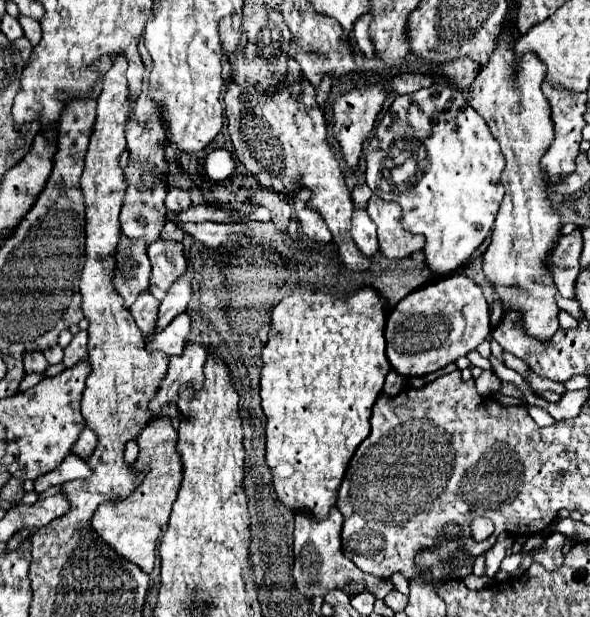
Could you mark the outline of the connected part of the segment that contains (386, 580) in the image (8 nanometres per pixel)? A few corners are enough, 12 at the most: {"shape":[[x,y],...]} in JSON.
{"shape":[[338,509],[296,515],[294,585],[314,601],[332,589],[384,599],[394,583],[342,553]]}

